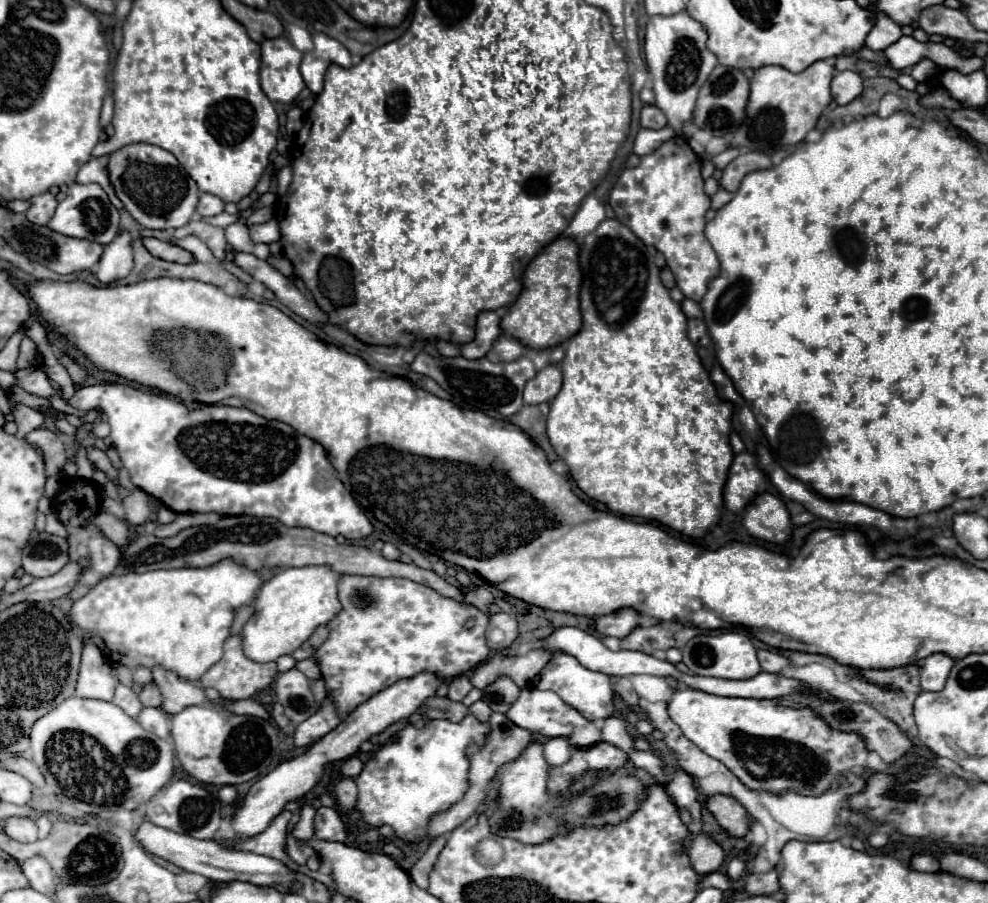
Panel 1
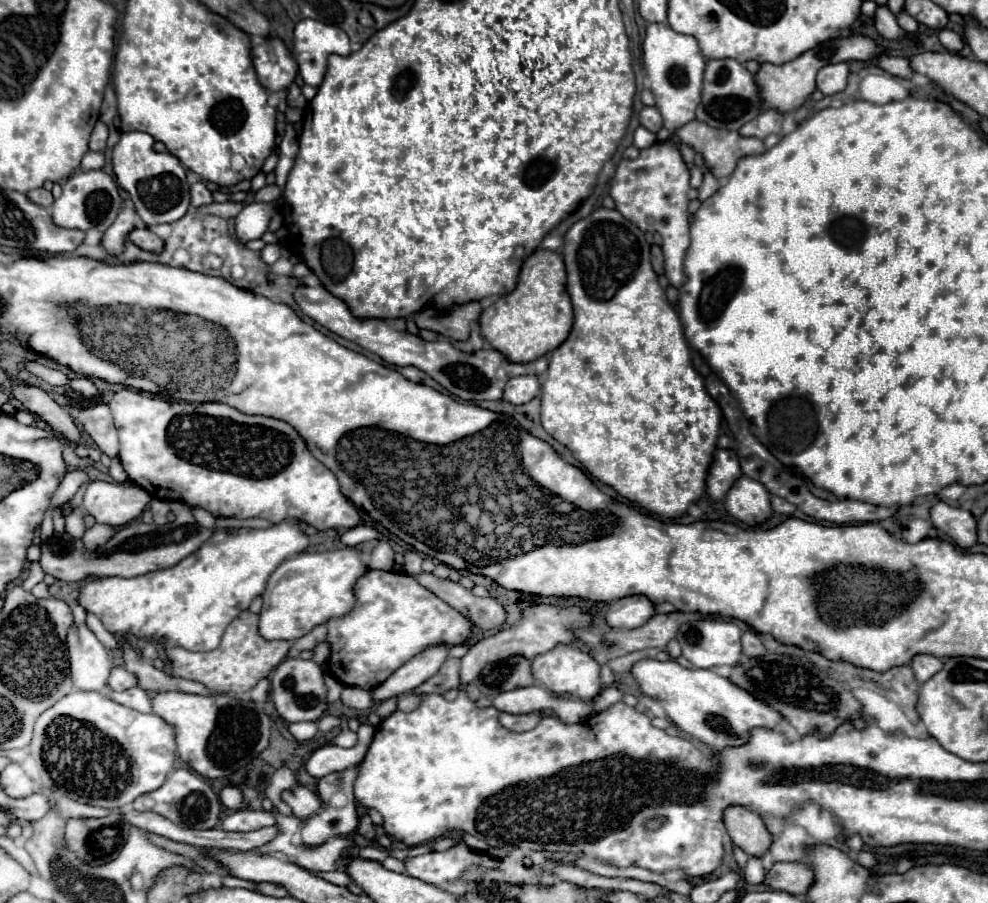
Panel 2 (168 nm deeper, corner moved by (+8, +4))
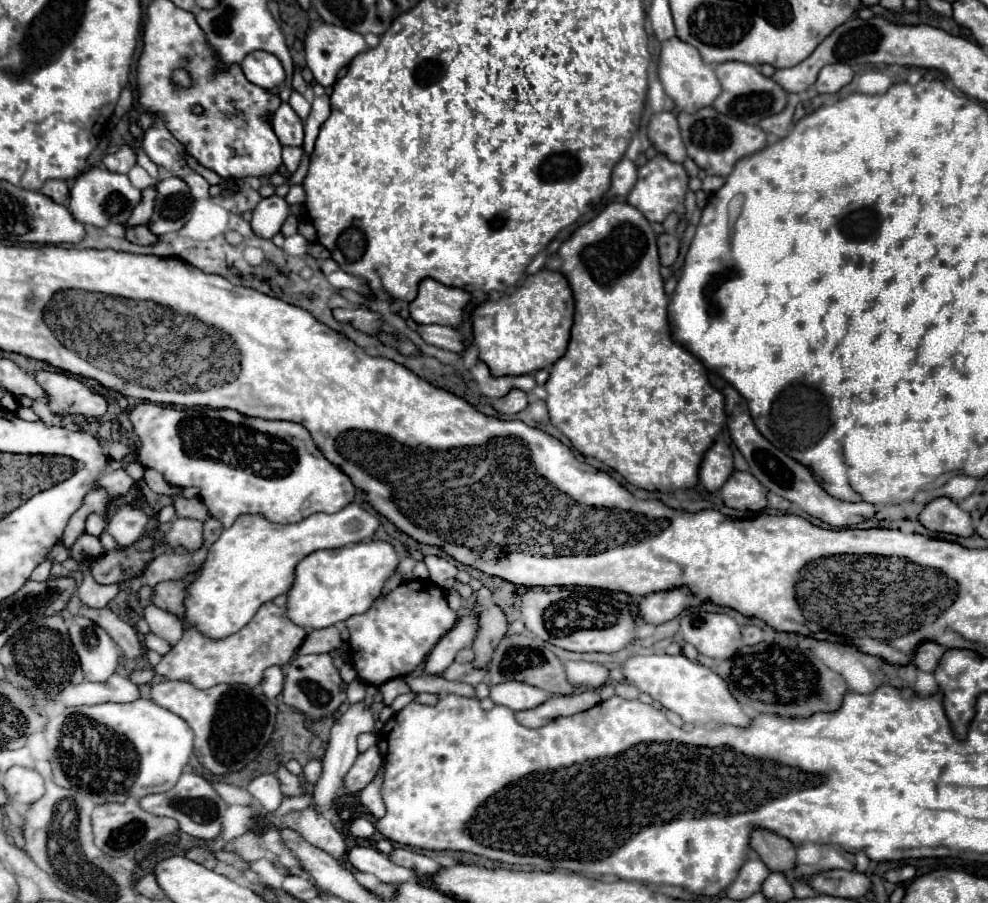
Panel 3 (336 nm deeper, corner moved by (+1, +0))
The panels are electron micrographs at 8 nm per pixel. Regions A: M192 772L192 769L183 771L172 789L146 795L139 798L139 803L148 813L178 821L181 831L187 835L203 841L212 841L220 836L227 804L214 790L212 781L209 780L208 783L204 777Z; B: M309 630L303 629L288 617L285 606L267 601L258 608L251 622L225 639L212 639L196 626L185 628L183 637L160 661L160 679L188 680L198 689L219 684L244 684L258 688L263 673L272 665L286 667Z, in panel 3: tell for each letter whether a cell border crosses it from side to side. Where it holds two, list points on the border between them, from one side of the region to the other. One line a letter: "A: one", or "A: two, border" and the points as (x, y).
A: one
B: one

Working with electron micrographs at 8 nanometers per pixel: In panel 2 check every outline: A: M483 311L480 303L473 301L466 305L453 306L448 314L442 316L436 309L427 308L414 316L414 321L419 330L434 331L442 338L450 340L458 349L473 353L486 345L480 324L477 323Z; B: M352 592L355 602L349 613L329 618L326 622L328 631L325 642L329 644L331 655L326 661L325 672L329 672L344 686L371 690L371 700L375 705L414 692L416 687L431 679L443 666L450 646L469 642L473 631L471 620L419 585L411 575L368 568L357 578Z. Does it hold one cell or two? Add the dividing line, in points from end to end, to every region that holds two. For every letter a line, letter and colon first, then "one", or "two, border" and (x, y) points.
A: two, border (476, 323), (471, 326), (469, 336), (465, 341), (452, 342)
B: two, border (449, 646), (446, 644), (428, 646), (398, 666), (371, 690)

